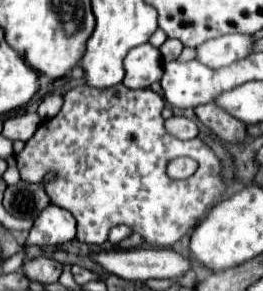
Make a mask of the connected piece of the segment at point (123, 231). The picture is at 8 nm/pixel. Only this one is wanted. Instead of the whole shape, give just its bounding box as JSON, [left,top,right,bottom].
[109,226,131,246]

